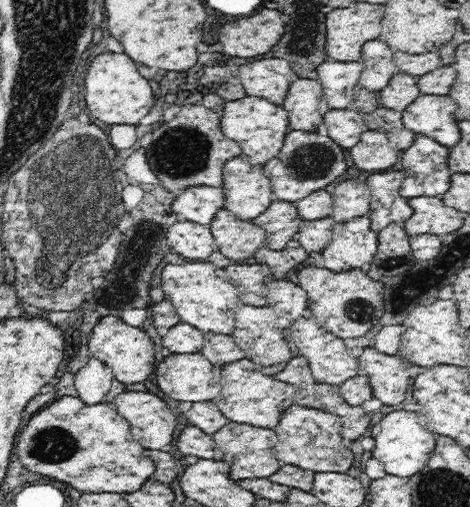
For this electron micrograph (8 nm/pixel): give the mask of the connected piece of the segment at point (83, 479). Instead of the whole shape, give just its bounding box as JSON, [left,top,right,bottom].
[16,396,154,491]

